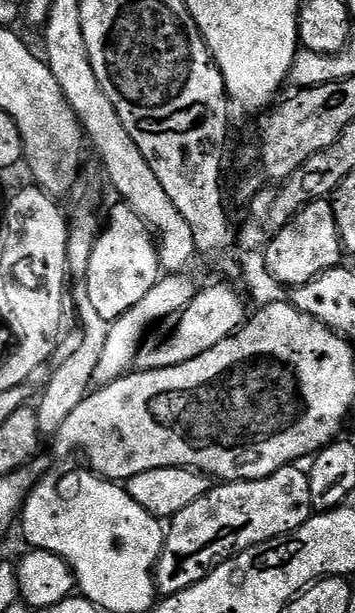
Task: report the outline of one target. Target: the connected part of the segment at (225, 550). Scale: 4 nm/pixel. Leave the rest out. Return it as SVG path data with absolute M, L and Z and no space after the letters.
M294 464L278 469L273 475L256 481L228 481L216 484L197 503L189 503L185 511L170 518L165 529L163 550L159 552L159 562L155 564L153 576L155 588L160 594L180 593L193 587L198 581L204 581L213 570L231 557L244 553L255 545L271 541L275 537L284 537L301 527L313 516L309 499L309 479L306 472Z

